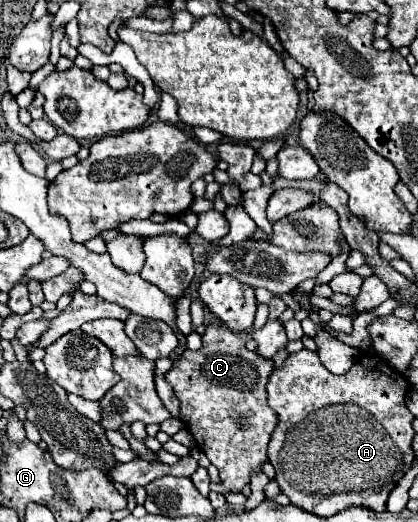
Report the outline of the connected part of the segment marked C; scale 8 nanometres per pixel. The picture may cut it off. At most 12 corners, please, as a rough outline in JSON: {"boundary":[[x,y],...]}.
{"boundary":[[225,327],[165,373],[195,445],[241,493],[277,425],[273,361]]}

